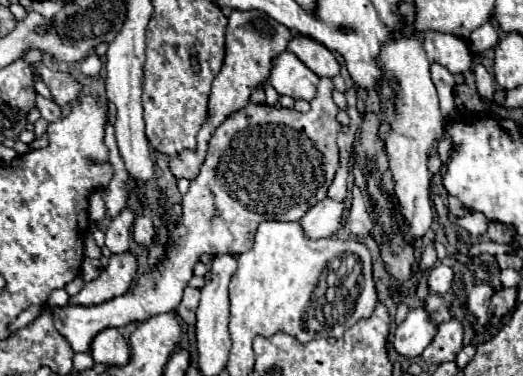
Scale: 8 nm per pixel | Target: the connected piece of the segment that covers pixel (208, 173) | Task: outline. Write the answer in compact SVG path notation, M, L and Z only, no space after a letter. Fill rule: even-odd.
M328 77L320 79L318 95L314 101L310 101L308 113L298 113L294 109L278 109L272 105L254 105L248 103L246 107L234 111L230 117L226 117L214 131L210 143L208 143L208 155L200 167L198 177L190 183L190 191L184 195L182 201L182 217L180 223L172 231L172 245L166 249L166 257L162 263L146 269L132 289L128 289L124 295L114 297L110 301L104 301L100 305L92 307L46 307L54 311L56 317L56 329L70 341L74 351L90 353L90 339L98 335L98 331L104 331L108 327L126 327L128 323L142 323L158 313L168 313L178 307L182 301L182 291L192 279L192 269L202 253L230 253L240 255L248 251L254 243L256 227L262 221L300 221L302 215L314 207L318 201L322 201L328 193L328 187L332 183L332 177L338 169L338 145L336 135L340 131L340 123L336 121L338 107L332 101L332 81ZM234 197L246 197L246 207L234 199Z

